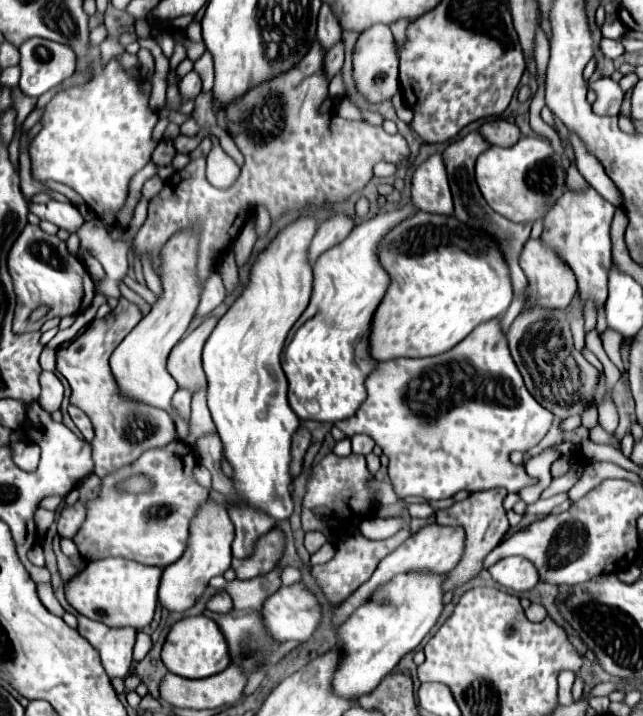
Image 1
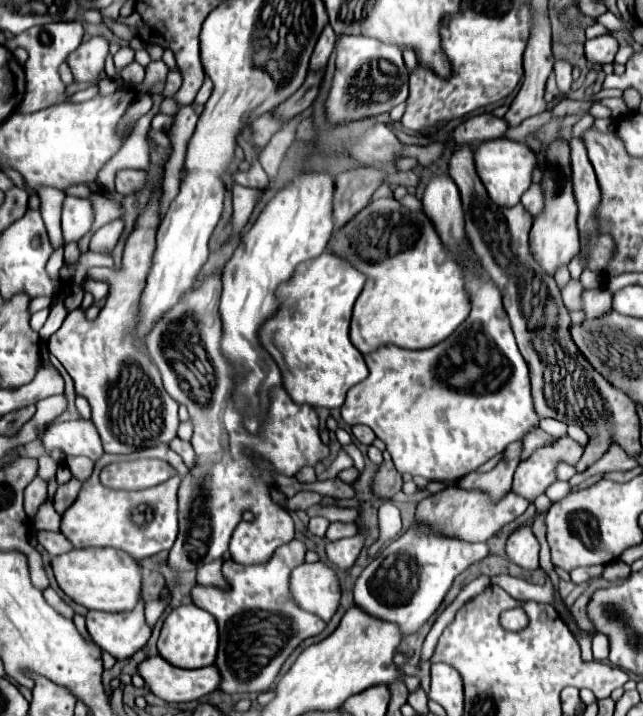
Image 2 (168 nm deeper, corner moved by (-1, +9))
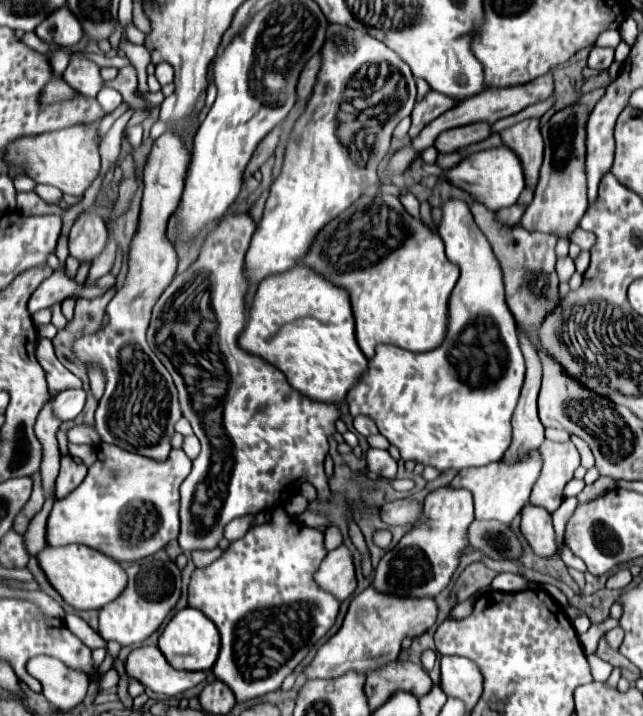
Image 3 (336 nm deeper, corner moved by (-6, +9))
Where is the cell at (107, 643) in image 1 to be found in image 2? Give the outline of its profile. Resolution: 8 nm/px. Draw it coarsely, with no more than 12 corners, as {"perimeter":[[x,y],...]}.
{"perimeter":[[143,600],[131,612],[87,612],[93,642],[115,660],[145,646]]}

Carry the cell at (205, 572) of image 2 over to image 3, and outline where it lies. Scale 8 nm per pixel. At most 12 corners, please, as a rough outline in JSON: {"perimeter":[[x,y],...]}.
{"perimeter":[[220,548],[210,552],[192,552],[192,562],[198,568],[208,566],[220,554]]}

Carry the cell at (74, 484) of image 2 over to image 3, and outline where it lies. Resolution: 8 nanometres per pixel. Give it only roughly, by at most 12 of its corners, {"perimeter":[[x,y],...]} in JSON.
{"perimeter":[[72,456],[60,458],[56,498],[70,494],[86,476]]}

